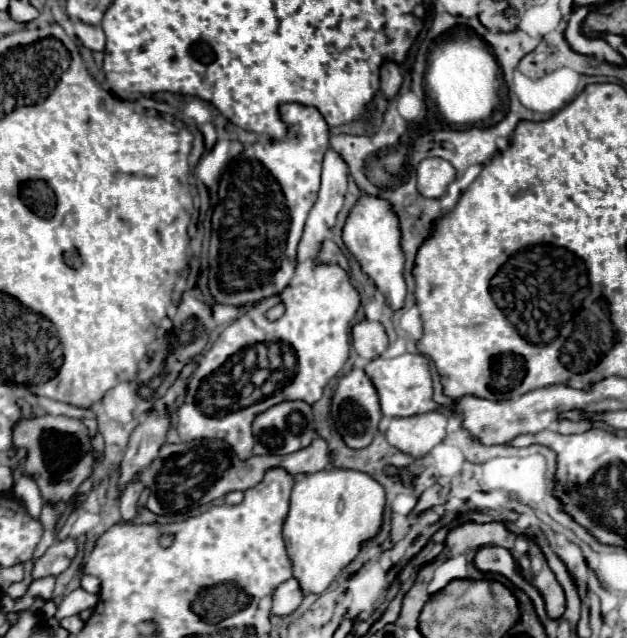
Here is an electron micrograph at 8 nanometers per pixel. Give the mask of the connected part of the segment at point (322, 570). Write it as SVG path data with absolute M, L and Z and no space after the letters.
M317 471L295 481L291 507L283 523L283 539L293 561L293 577L301 583L303 593L319 595L331 585L337 573L357 557L361 543L379 531L383 507L383 487L361 471Z

